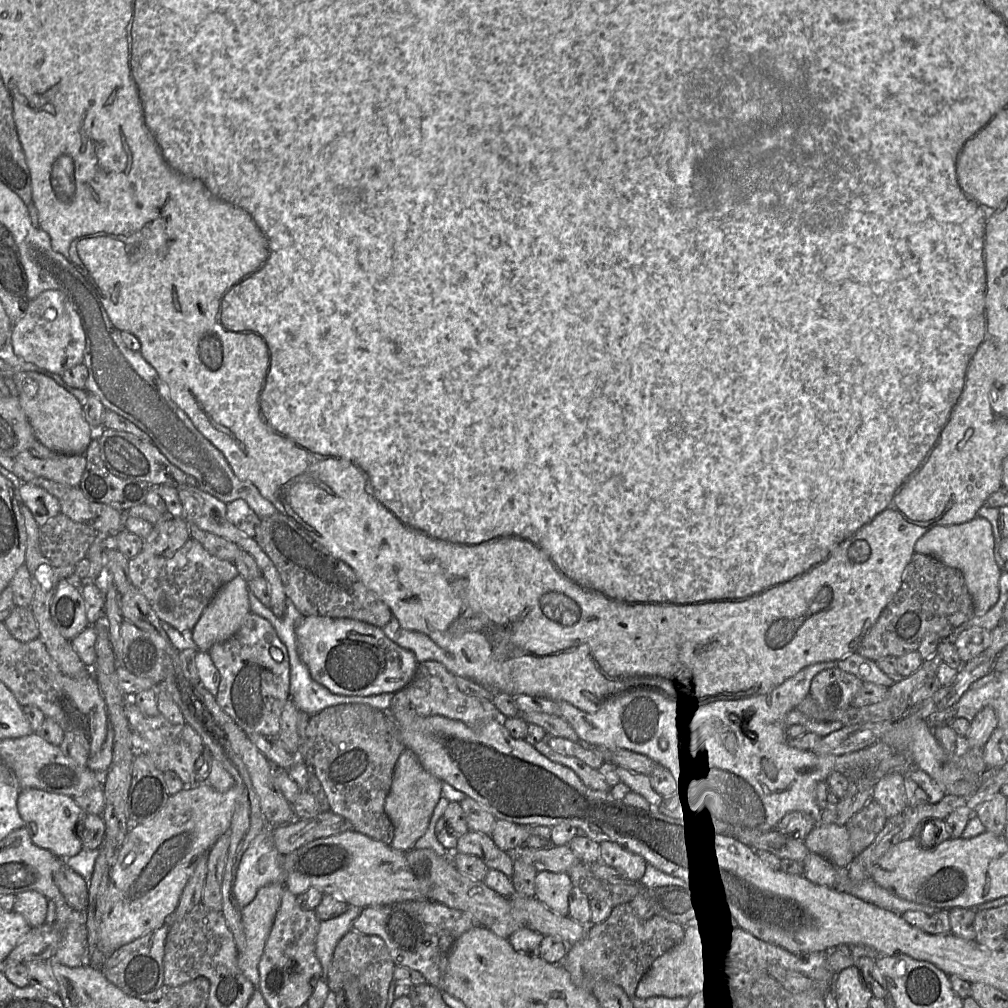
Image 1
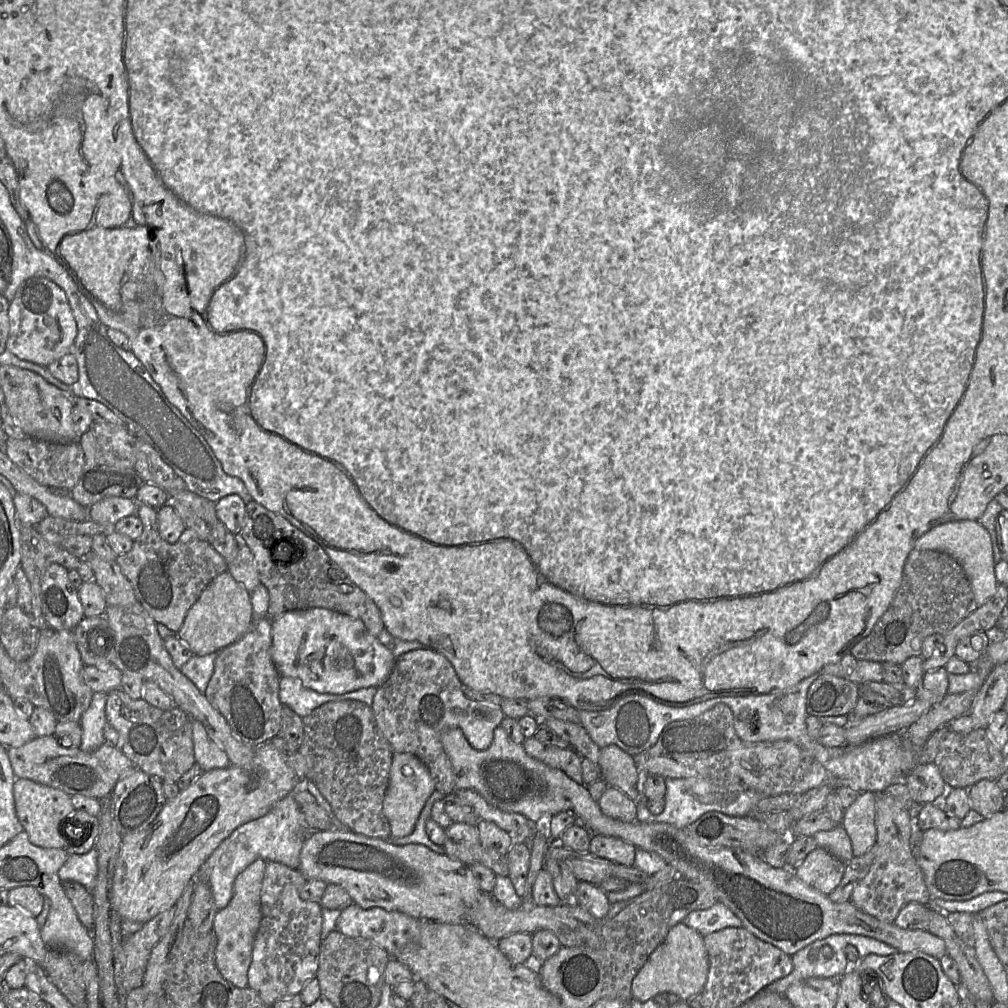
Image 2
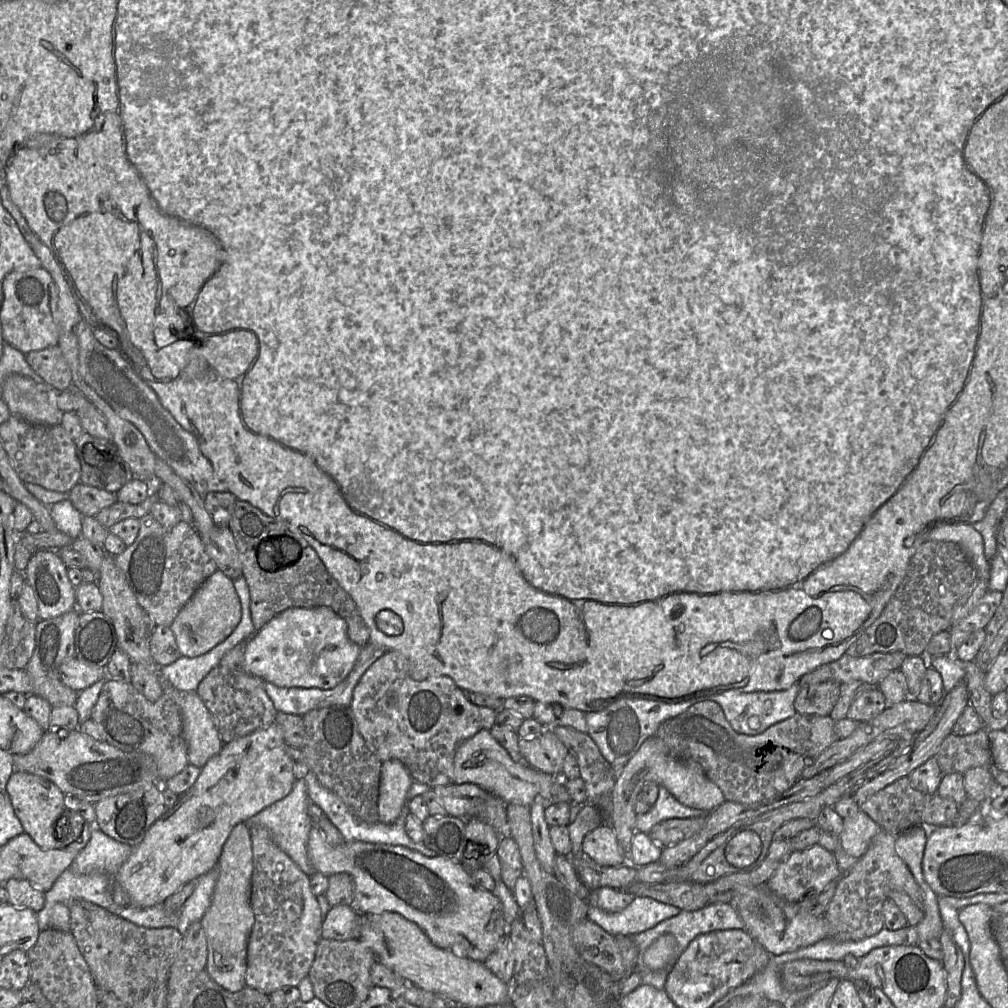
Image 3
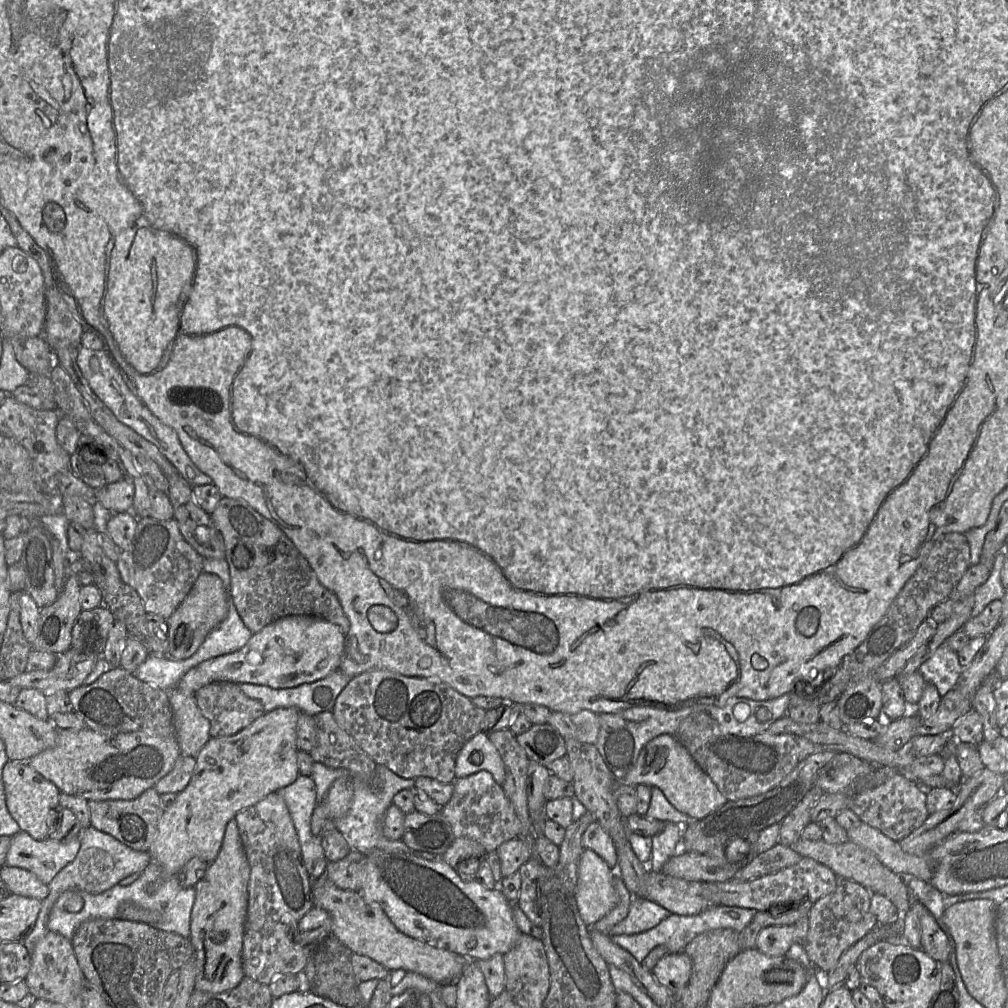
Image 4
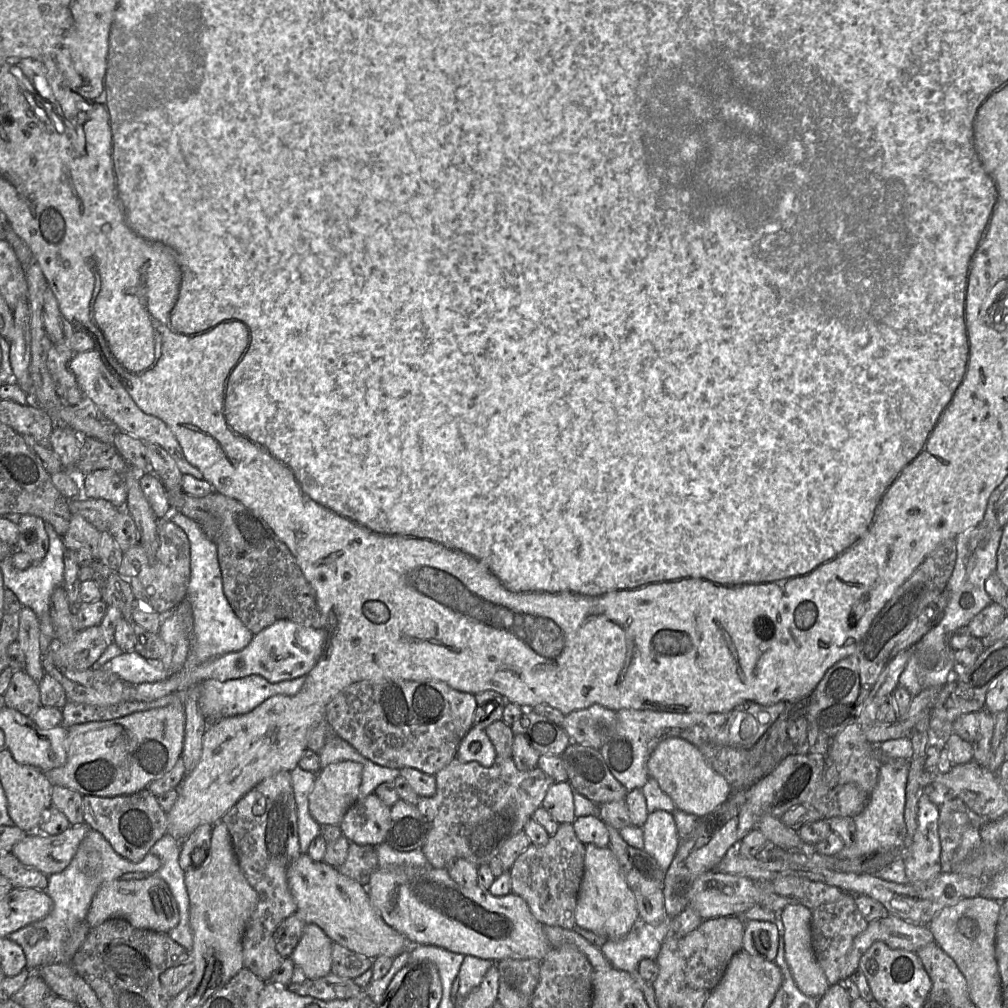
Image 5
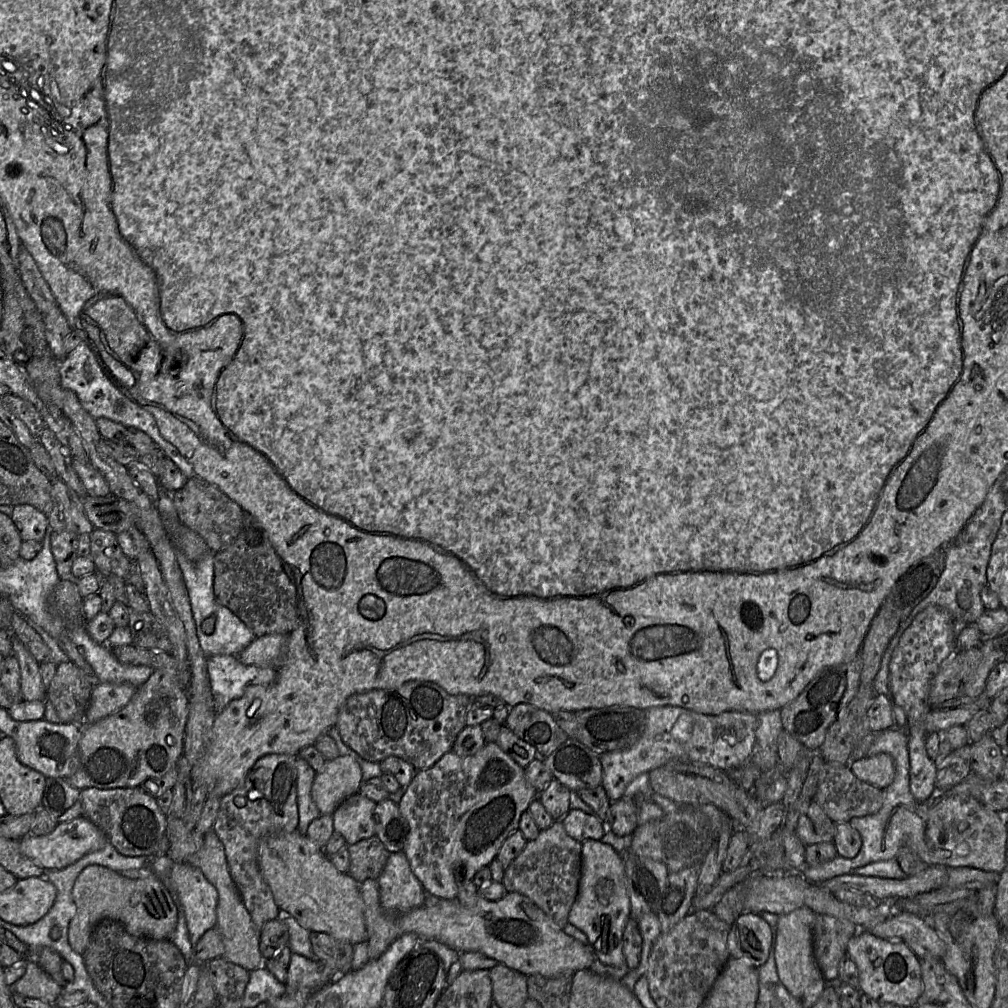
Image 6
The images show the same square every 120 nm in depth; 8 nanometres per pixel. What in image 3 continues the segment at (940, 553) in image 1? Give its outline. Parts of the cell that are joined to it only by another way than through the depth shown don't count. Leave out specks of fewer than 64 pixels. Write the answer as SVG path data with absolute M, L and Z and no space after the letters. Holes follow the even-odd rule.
M936 523L927 534L928 541L950 541L961 547L974 567L979 580L989 581L990 560L984 553L981 534L968 523Z

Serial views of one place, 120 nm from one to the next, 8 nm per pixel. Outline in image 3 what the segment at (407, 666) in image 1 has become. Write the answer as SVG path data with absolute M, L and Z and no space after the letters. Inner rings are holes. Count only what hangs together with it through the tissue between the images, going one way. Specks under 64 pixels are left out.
M328 607L290 608L256 631L246 643L243 668L265 682L279 687L332 689L352 671L362 646L352 642L347 635L347 622Z

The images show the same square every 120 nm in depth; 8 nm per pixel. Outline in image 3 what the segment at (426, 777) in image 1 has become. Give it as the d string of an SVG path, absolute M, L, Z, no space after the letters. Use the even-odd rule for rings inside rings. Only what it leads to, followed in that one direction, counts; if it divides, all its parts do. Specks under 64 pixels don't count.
M390 759L382 763L378 797L379 821L391 824L398 819L403 807L407 806L407 794L413 782L409 770L401 761Z

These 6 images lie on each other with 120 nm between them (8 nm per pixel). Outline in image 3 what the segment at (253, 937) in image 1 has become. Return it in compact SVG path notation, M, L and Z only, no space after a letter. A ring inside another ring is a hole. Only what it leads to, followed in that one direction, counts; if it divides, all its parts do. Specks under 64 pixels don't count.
M235 825L223 845L215 868L218 879L211 905L200 920L207 939L205 970L218 985L230 992L237 992L246 986L247 945L255 921L251 907L253 852L248 825Z

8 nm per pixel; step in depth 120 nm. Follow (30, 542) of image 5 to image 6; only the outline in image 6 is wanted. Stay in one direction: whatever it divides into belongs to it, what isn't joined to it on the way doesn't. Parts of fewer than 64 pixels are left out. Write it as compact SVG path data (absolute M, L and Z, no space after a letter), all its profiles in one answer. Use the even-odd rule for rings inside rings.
M27 504L13 507L11 519L16 525L22 541L42 542L48 530L48 518L43 512Z

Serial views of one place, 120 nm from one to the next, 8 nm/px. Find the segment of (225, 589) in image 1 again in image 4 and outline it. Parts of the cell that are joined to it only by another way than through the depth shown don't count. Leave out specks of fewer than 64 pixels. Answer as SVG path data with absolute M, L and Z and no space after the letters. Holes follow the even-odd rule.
M202 572L192 589L166 619L168 650L166 657L172 660L184 660L191 657L205 641L207 635L227 616L228 596L221 578L213 573Z

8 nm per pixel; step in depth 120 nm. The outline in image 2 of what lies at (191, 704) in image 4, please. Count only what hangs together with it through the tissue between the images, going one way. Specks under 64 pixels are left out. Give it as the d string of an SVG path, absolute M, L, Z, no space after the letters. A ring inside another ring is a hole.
M192 720L192 731L195 762L205 772L216 768L227 768L231 765L226 752L209 737L200 721Z

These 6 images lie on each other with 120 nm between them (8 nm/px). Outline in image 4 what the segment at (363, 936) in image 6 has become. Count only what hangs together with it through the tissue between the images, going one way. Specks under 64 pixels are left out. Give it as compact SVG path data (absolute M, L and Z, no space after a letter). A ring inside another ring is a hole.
M325 873L312 881L314 907L324 909L331 918L331 935L353 953L366 956L389 971L402 969L415 972L441 985L455 983L462 975L469 959L457 953L434 947L399 931L375 904L367 903L360 891L343 890L330 881Z

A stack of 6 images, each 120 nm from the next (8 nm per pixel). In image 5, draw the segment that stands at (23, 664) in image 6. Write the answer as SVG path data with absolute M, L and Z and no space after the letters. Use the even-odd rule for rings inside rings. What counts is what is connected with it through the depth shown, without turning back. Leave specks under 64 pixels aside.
M28 607L21 608L16 642L25 656L24 671L39 683L45 674L41 665L42 653L49 649L50 642L42 637L39 618Z

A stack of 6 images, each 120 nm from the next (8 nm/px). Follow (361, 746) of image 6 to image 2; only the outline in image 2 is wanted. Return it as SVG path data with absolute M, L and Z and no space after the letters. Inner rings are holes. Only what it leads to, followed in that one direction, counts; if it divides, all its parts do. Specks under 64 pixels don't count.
M416 649L397 657L389 678L379 687L370 705L376 726L387 740L394 753L411 753L428 768L435 784L435 790L448 795L454 792L455 778L453 767L443 745L442 735L451 728L462 730L469 744L476 750L487 749L494 730L505 717L500 705L477 702L466 697L463 684L448 659L429 649Z

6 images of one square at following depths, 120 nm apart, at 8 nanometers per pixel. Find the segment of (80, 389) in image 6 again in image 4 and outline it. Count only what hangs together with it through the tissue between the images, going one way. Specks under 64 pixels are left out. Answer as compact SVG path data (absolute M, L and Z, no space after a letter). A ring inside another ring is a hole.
M80 346L77 364L93 392L112 411L115 417L121 423L153 443L191 486L213 484L212 479L204 474L187 455L177 432L161 422L131 391L125 381L124 374L116 365L107 349L91 350Z

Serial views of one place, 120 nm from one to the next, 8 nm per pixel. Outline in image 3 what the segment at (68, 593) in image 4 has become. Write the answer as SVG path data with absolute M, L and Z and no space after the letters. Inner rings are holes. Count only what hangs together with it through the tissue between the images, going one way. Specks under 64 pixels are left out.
M75 608L59 617L39 620L35 628L35 649L25 672L28 674L34 695L46 700L52 707L75 706L78 692L63 684L59 667L75 658L74 633L81 612Z

